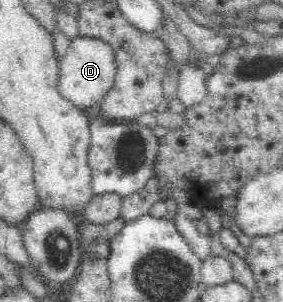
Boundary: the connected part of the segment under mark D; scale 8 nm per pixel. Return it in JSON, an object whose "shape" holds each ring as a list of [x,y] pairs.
{"shape":[[[81,35],[71,38],[58,66],[58,92],[80,110],[86,111],[89,107],[98,105],[114,85],[116,77],[114,51],[102,39]]]}

